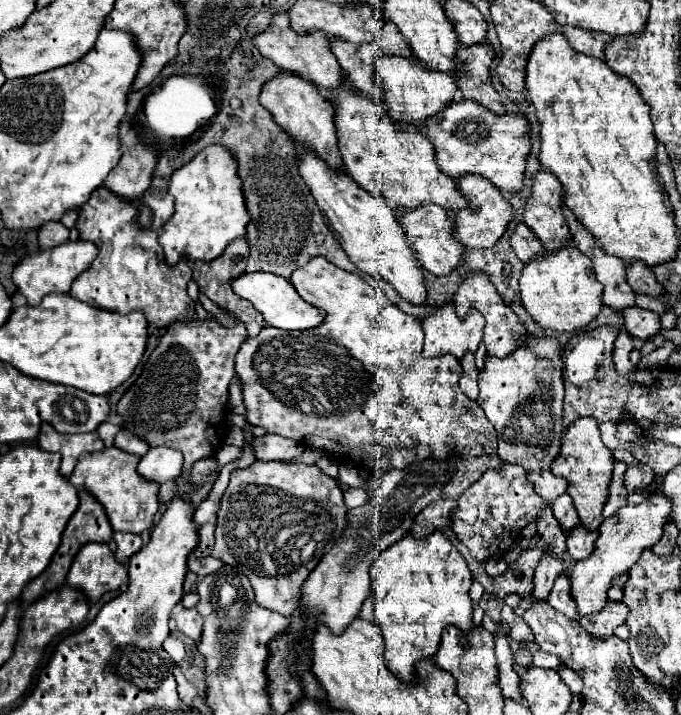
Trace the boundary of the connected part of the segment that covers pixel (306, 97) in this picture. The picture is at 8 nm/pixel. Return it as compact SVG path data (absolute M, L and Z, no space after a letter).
M279 71L275 77L267 79L259 101L265 109L271 111L275 123L279 127L283 127L293 141L299 141L303 145L307 145L309 149L313 149L323 161L327 161L333 169L343 169L343 161L341 161L341 153L337 149L337 131L335 131L335 123L333 123L333 107L327 103L325 97L319 95L317 87L295 75L289 71Z

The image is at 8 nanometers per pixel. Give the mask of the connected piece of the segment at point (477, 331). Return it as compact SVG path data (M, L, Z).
M443 303L435 307L435 311L427 317L423 317L423 331L425 331L425 345L423 345L423 357L439 357L445 353L455 355L461 359L465 353L475 353L481 339L483 339L483 315L477 313L477 309L471 309L465 319L455 315L453 303Z

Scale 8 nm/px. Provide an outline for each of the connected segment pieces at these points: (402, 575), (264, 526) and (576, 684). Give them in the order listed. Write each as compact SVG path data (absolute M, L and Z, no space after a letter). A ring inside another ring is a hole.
M435 531L423 539L405 535L375 559L371 575L377 603L375 619L385 643L385 663L395 677L413 681L415 661L429 659L437 653L445 625L453 623L461 631L473 627L473 601L469 597L473 577L463 555L443 531Z
M255 461L247 469L237 469L231 473L229 487L225 489L221 499L215 529L217 541L213 545L211 555L249 577L259 605L269 605L269 609L275 609L285 617L291 617L291 613L295 613L295 609L301 603L301 587L305 579L317 567L321 557L341 537L345 529L345 513L347 507L343 503L343 493L339 489L337 479L325 475L317 465L287 461ZM269 539L275 545L275 559L269 559Z
M561 665L561 667L557 669L557 673L561 675L561 679L567 683L567 687L569 687L575 695L581 695L581 691L583 691L583 681L581 681L581 677L579 677L573 669Z

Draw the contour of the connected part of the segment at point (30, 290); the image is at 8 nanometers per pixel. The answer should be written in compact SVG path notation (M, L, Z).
M67 241L47 251L39 251L37 255L25 257L13 271L13 283L17 285L19 293L25 295L27 305L39 305L41 299L49 293L69 293L71 283L77 275L81 275L91 261L97 257L97 247L87 241Z

